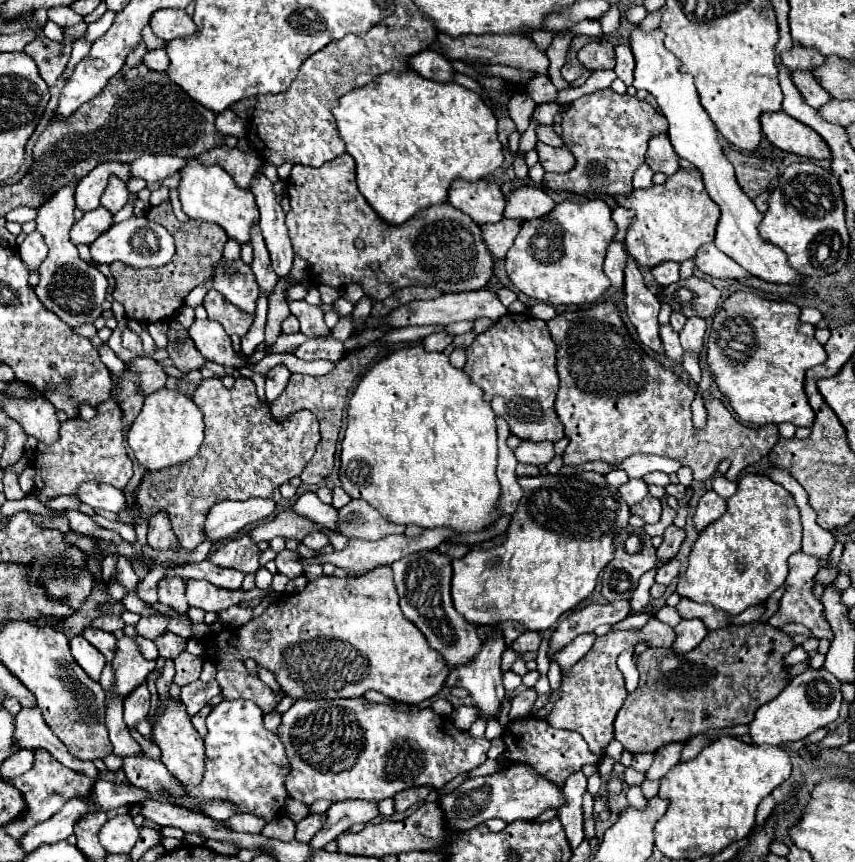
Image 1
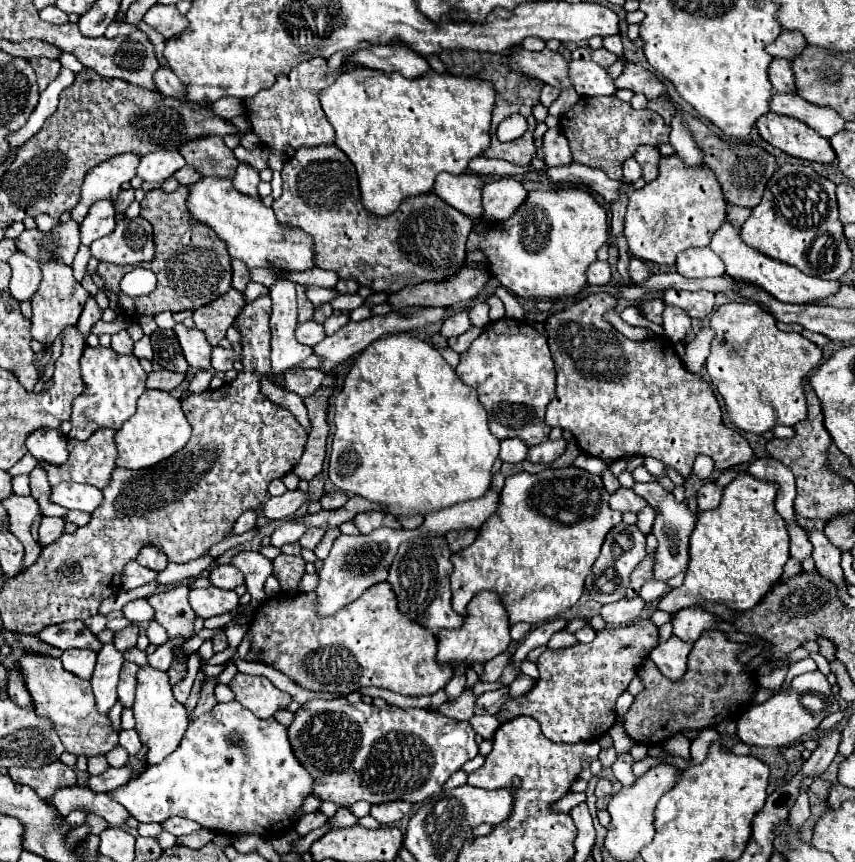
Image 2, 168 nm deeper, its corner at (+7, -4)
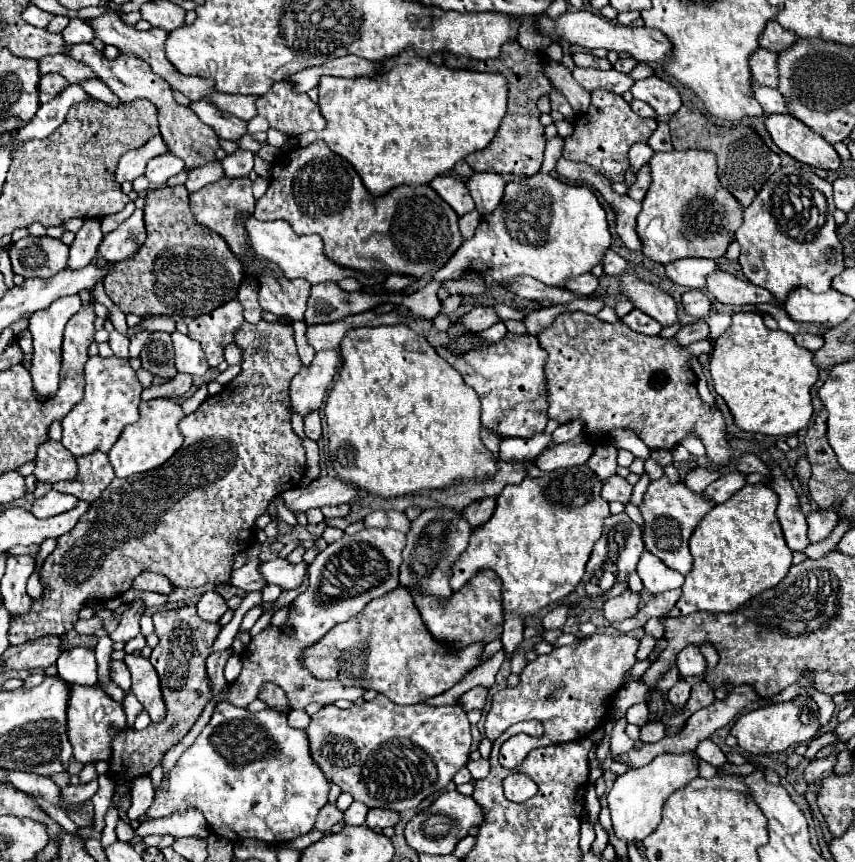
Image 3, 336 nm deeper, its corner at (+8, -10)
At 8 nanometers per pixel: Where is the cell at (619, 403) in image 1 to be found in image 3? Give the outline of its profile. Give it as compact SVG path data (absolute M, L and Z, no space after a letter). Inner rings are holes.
M565 312L559 314L551 326L537 334L539 346L547 350L545 378L549 392L549 418L565 424L569 420L581 420L587 436L593 442L607 442L609 432L615 428L633 428L637 436L647 444L647 448L675 448L689 432L695 432L705 448L713 452L709 456L711 464L721 466L731 458L731 448L725 436L725 422L719 410L709 410L703 406L697 392L697 376L689 366L693 356L709 354L711 342L699 340L689 346L679 346L675 338L663 336L645 336L627 328L621 320L609 324L597 316L585 312Z

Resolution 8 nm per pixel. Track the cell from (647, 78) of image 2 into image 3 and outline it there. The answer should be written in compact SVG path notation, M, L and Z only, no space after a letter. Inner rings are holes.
M657 76L637 80L631 92L637 100L643 100L649 106L653 106L657 116L671 116L681 108L681 96L677 88Z

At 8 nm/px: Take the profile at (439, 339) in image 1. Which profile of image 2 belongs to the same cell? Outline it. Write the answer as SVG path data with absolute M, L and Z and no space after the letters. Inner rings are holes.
M458 312L458 314L452 314L452 316L448 316L444 320L444 324L440 328L440 336L444 336L448 340L448 338L454 338L454 336L464 334L468 328L470 328L468 312Z

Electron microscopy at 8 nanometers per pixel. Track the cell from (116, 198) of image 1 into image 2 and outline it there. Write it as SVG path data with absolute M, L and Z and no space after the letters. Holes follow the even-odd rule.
M98 200L96 204L92 204L82 222L82 244L90 246L94 240L110 234L110 230L114 230L116 226L114 214L116 210L112 200Z

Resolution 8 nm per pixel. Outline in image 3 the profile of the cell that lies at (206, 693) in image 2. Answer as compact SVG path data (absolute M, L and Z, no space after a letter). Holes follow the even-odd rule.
M221 650L221 652L213 652L207 658L207 674L209 680L213 684L213 694L217 696L221 692L221 688L225 686L225 676L223 676L223 666L227 662L227 658L231 656L231 650Z

